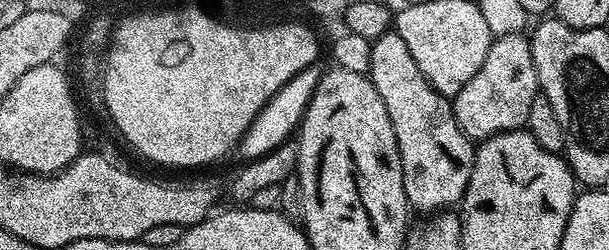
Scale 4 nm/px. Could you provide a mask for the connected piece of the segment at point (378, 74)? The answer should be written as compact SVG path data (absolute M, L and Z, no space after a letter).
M390 29L372 40L369 80L375 85L383 105L387 105L387 117L391 117L391 129L395 129L395 141L399 149L399 161L403 169L403 189L414 212L444 212L461 202L471 181L474 140L463 133L453 112L452 102L440 95L419 73L411 49L407 49L403 37Z

